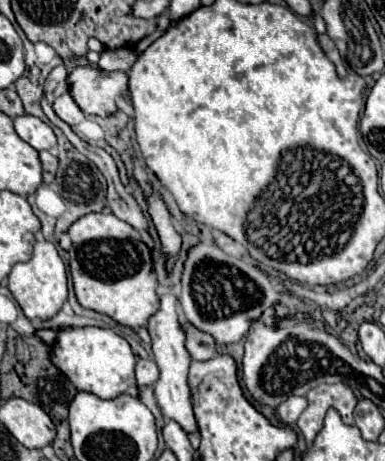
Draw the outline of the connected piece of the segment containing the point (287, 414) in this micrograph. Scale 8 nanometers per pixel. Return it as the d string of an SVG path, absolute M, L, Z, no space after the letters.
M291 395L287 401L283 401L283 403L277 407L277 417L281 419L281 423L293 425L293 423L297 421L297 417L303 413L305 407L307 407L305 397L295 397L295 395Z

